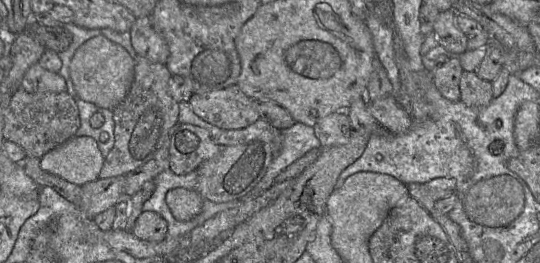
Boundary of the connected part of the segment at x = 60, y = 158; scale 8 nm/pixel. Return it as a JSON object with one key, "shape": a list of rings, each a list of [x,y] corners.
{"shape":[[[82,136],[70,138],[47,152],[39,164],[42,170],[81,186],[98,178],[104,160],[96,141]]]}

